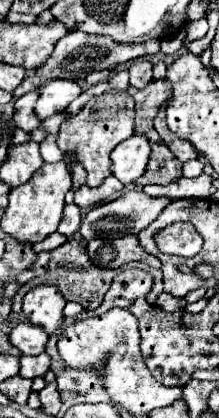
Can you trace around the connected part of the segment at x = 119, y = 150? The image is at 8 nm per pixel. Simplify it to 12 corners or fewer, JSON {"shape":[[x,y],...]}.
{"shape":[[134,134],[112,150],[110,170],[126,186],[144,174],[148,140]]}

